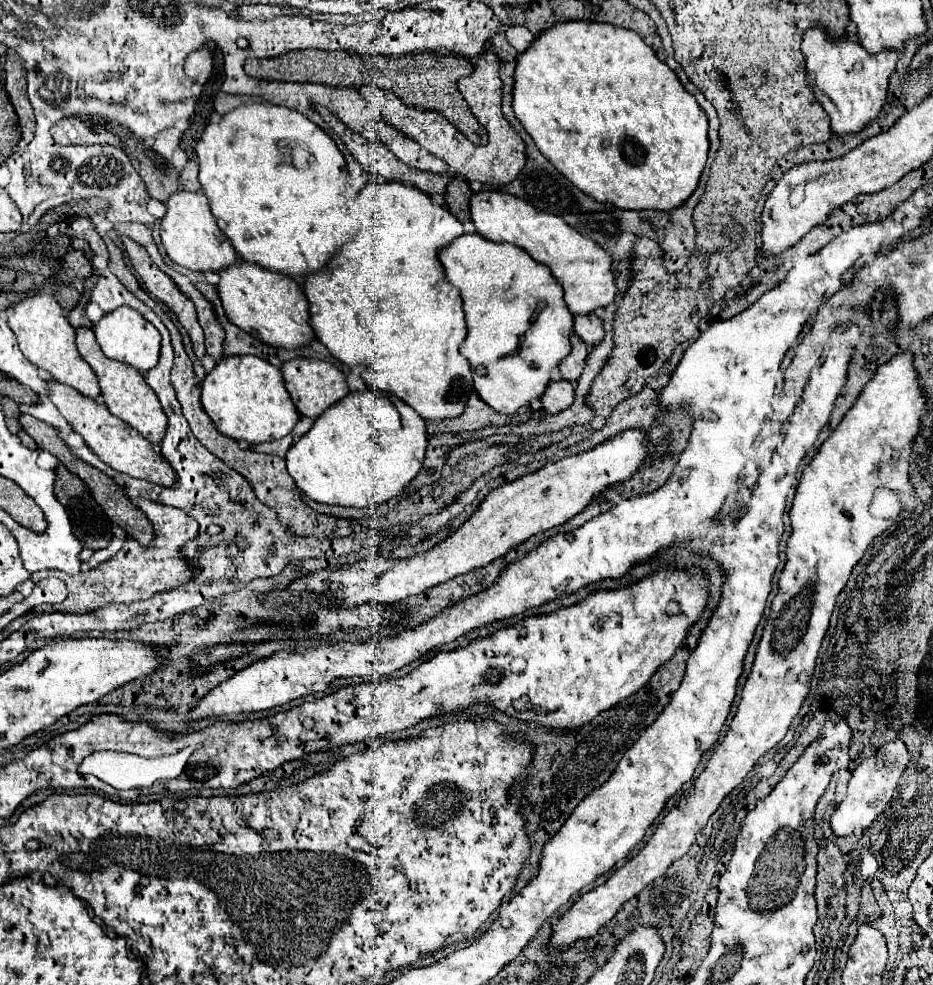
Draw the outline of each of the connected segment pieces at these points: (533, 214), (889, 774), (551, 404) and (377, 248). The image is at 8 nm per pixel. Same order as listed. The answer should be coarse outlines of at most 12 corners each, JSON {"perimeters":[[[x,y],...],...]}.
{"perimeters":[[[502,191],[470,201],[476,231],[546,265],[574,315],[614,301],[612,257]],[[898,741],[854,769],[830,817],[836,837],[860,833],[892,799],[908,759]],[[550,383],[540,401],[552,415],[574,403],[574,385]],[[368,183],[306,277],[318,341],[422,419],[474,391],[438,251],[462,223]]]}

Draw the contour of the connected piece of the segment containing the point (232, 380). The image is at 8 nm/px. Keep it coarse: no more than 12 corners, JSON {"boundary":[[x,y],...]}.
{"boundary":[[224,357],[202,381],[216,429],[250,445],[300,415],[280,369]]}

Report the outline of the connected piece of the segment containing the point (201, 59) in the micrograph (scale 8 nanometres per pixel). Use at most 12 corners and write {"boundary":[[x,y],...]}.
{"boundary":[[208,49],[192,51],[184,69],[190,79],[204,85],[212,73]]}

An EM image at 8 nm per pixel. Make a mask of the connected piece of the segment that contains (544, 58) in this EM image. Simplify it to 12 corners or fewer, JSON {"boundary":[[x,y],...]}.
{"boundary":[[558,23],[516,117],[588,197],[672,211],[708,121],[630,29]]}

